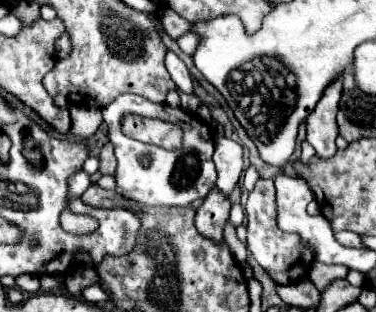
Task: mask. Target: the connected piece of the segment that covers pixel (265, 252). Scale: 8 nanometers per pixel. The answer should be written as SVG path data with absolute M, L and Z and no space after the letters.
M258 179L256 189L250 193L248 203L246 203L246 221L248 221L248 249L252 253L252 257L258 261L258 265L262 265L266 269L266 273L282 283L282 285L290 285L298 279L302 279L312 263L314 263L314 251L300 239L300 235L296 233L284 233L280 231L278 223L276 223L276 187L272 179Z

